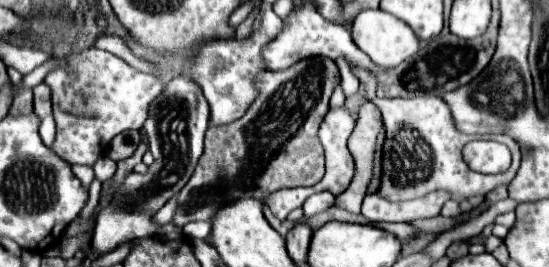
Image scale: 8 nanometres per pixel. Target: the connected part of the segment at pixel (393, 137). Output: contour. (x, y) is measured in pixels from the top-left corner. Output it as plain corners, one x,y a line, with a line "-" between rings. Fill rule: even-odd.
420,94
414,98
378,98
374,100
382,112
386,140
382,146
382,176
378,196
400,202
426,196
428,192
444,190
456,202
472,196
486,196
496,184
510,184
520,168
520,146
506,134
490,134
486,138
466,136
454,128
448,104
434,94
-
472,140
504,142
512,152
512,166
504,174
486,176
470,170
462,158
462,148

